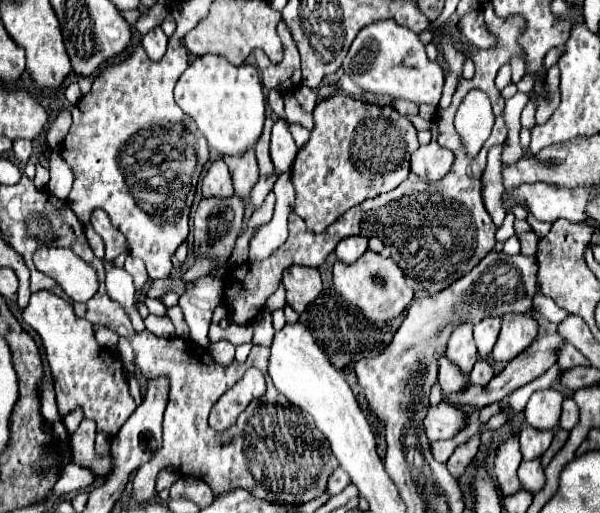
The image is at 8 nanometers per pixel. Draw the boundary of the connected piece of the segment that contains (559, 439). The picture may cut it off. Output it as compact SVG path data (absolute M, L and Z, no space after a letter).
M557 430L557 432L555 432L551 446L549 446L547 452L541 456L541 464L543 464L543 468L547 468L547 464L551 462L551 458L553 458L553 456L555 456L563 446L565 446L567 438L569 438L569 432L567 432L567 430Z

